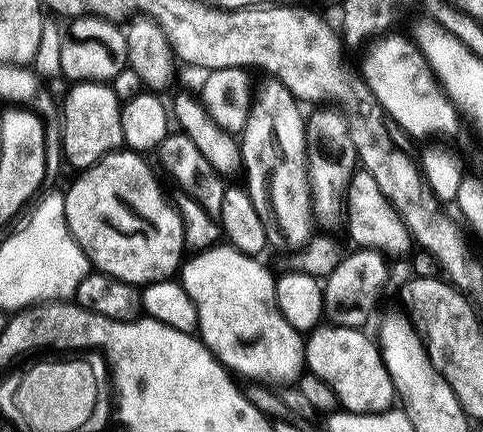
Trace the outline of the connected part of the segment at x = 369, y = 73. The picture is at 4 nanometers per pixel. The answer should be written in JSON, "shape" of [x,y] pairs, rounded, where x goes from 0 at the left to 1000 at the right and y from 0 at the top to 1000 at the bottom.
{"shape":[[[812,76],[781,86],[787,88],[781,97],[760,100],[764,106],[754,125],[749,169],[766,213],[774,213],[783,241],[791,241],[803,271],[814,273],[830,301],[855,322],[903,310],[909,301],[940,299],[948,257],[930,234],[928,220],[911,206],[911,192],[894,169],[890,148],[851,86],[836,81],[834,88],[828,79]]]}

